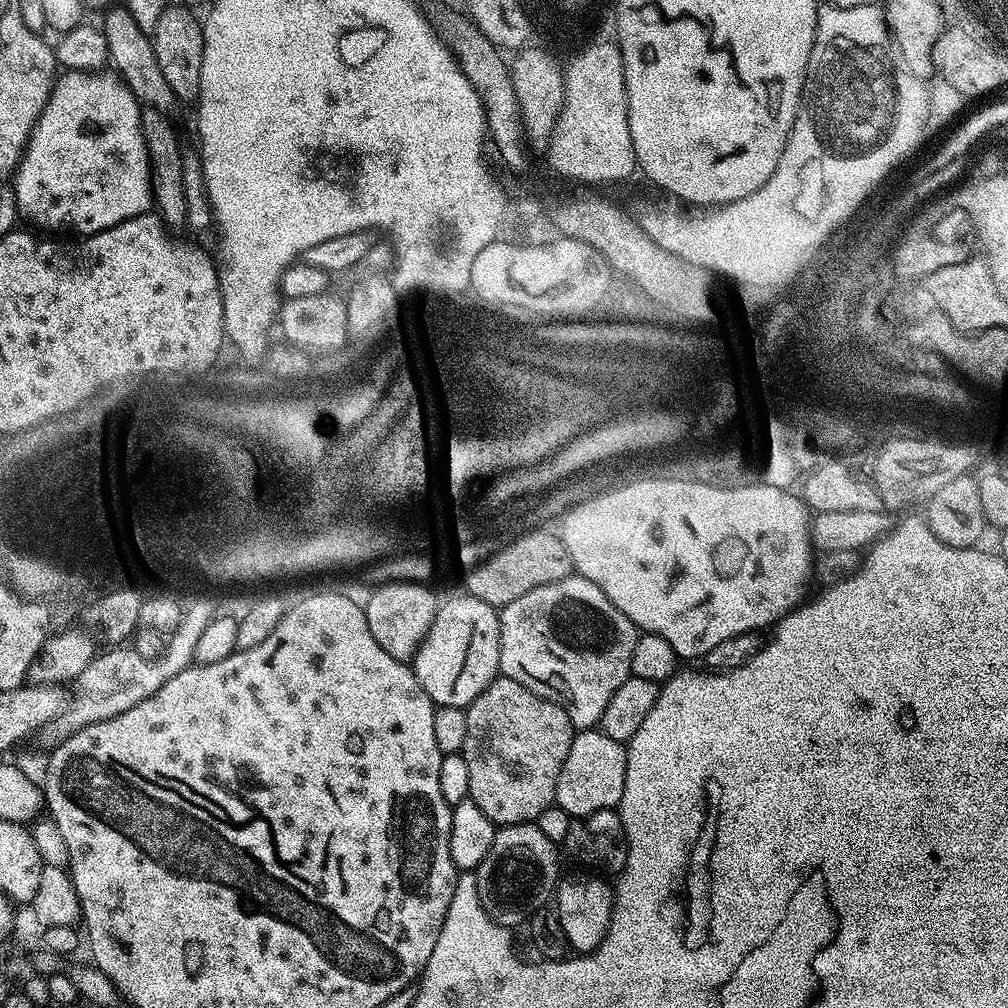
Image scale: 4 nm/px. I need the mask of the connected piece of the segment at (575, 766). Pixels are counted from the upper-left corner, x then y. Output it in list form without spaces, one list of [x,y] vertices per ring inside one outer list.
[[[580,730],[572,737],[570,754],[558,774],[555,803],[574,818],[589,816],[598,810],[615,809],[624,793],[628,749],[621,741],[599,730]]]

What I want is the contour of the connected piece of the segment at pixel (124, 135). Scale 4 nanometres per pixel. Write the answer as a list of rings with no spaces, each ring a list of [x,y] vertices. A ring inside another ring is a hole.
[[[64,70],[57,75],[56,85],[52,88],[50,98],[42,110],[42,114],[36,119],[32,133],[28,136],[28,142],[24,145],[24,154],[19,164],[14,169],[14,187],[18,198],[18,210],[25,221],[37,224],[45,228],[45,233],[60,234],[56,232],[80,232],[81,237],[93,236],[96,232],[110,230],[122,222],[126,222],[135,216],[143,216],[154,204],[154,173],[152,162],[148,154],[148,143],[144,140],[142,126],[140,125],[140,109],[142,105],[131,90],[124,86],[124,81],[112,70],[95,71],[69,71]]]

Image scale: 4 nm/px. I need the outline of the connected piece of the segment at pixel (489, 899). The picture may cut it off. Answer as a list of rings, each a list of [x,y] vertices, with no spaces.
[[[535,823],[509,824],[501,827],[496,833],[486,858],[482,858],[482,862],[474,870],[476,885],[478,886],[478,898],[484,913],[496,924],[499,924],[501,928],[512,930],[515,929],[515,924],[522,923],[524,919],[525,923],[541,911],[547,905],[544,903],[547,900],[549,903],[553,899],[558,881],[562,876],[560,860],[556,857],[556,852],[558,852],[557,845],[552,844],[550,838],[546,838],[546,834],[542,834],[542,830],[536,828]]]

